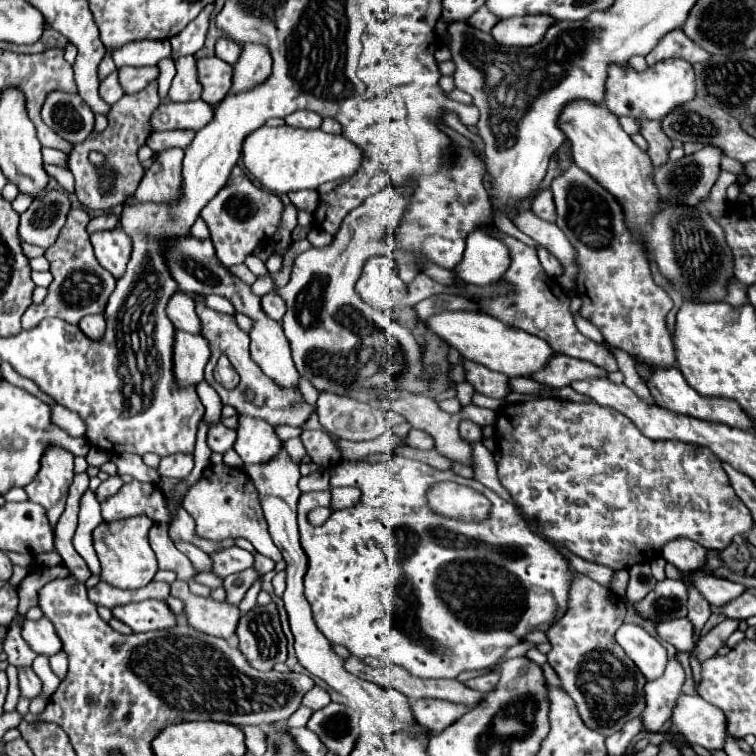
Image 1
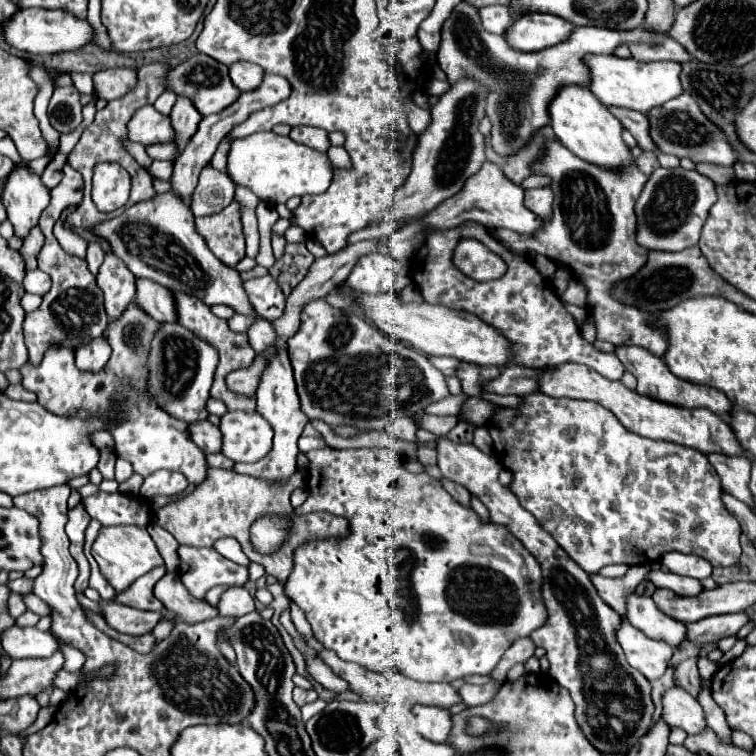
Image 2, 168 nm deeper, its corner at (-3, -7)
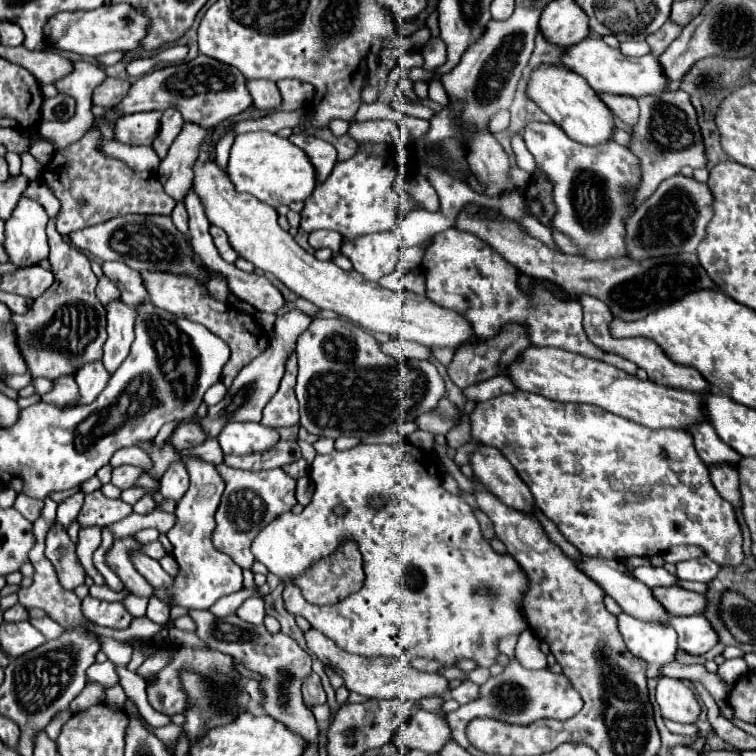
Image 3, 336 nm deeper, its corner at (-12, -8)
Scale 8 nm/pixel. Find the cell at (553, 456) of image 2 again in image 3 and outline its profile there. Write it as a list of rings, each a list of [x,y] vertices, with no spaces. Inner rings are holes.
[[[514,390],[510,394],[500,394],[496,398],[490,398],[486,402],[478,402],[474,412],[470,414],[470,430],[472,430],[472,438],[486,444],[486,446],[494,446],[502,452],[502,456],[516,468],[518,476],[526,482],[526,486],[530,488],[530,492],[534,494],[536,506],[544,512],[544,516],[548,520],[552,520],[558,530],[562,532],[562,536],[574,544],[580,554],[584,556],[598,556],[598,558],[630,558],[630,556],[644,556],[650,558],[654,554],[664,554],[668,548],[678,546],[678,544],[696,544],[700,548],[706,550],[706,554],[718,562],[720,566],[738,566],[744,560],[742,554],[742,532],[740,526],[736,522],[736,514],[732,504],[728,504],[728,500],[724,500],[718,490],[712,486],[710,478],[708,478],[708,466],[704,462],[700,462],[700,456],[696,454],[694,446],[692,446],[692,436],[684,430],[678,428],[666,428],[666,430],[650,430],[646,426],[640,426],[636,422],[630,422],[622,416],[616,416],[612,412],[606,412],[604,408],[596,408],[592,404],[570,404],[570,402],[554,402],[548,400],[540,394],[530,394],[530,392],[520,392]]]

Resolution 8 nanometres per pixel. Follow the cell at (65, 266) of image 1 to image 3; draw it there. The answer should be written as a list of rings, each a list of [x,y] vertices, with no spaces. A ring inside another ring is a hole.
[[[56,220],[48,222],[48,240],[50,240],[50,264],[52,264],[52,272],[54,272],[54,284],[40,296],[34,300],[32,308],[18,316],[12,314],[12,324],[14,324],[14,332],[16,332],[16,344],[20,346],[20,354],[28,366],[28,372],[38,378],[60,378],[60,376],[68,376],[68,374],[76,374],[84,364],[88,362],[96,362],[102,360],[102,344],[106,342],[106,310],[104,306],[100,306],[98,298],[96,298],[96,284],[98,278],[90,268],[90,260],[78,252],[74,246],[70,246],[68,242],[64,242],[64,238],[58,234],[56,230]]]

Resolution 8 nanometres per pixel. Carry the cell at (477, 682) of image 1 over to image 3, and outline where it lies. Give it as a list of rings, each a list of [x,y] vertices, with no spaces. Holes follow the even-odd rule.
[[[466,680],[466,682],[462,682],[458,688],[450,690],[450,696],[452,696],[458,704],[466,704],[466,702],[470,702],[472,698],[476,698],[478,690],[480,690],[480,688],[478,688],[478,684],[474,684],[474,682]]]

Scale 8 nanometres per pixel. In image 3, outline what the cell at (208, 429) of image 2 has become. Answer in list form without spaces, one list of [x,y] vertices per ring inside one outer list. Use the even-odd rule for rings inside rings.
[[[180,422],[168,440],[174,448],[184,450],[184,448],[192,448],[192,446],[202,444],[206,438],[204,438],[204,432],[200,430],[200,426],[196,426],[196,422],[186,422],[186,424]]]

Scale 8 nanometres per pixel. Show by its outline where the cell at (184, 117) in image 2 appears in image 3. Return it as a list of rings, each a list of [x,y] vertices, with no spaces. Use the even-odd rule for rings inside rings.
[[[184,124],[182,132],[170,146],[168,158],[160,162],[156,176],[160,178],[164,192],[176,202],[184,202],[192,186],[192,158],[196,158],[196,146],[200,146],[200,138],[206,134],[208,132],[200,126]]]

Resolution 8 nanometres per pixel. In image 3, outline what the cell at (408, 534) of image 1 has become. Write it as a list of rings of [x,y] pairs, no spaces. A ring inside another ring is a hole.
[[[358,444],[350,450],[344,450],[344,452],[330,452],[330,454],[324,454],[324,456],[316,456],[312,466],[310,466],[310,476],[312,476],[312,482],[314,482],[314,494],[312,494],[312,500],[308,506],[304,506],[304,510],[300,514],[280,514],[280,518],[274,518],[254,540],[252,544],[252,554],[256,556],[258,562],[262,562],[272,574],[276,574],[280,578],[280,582],[284,584],[284,602],[286,602],[286,610],[290,614],[298,614],[298,616],[304,616],[312,626],[316,626],[316,630],[322,630],[328,638],[332,638],[338,646],[344,646],[344,650],[352,650],[352,654],[384,654],[384,656],[400,656],[400,654],[406,654],[408,658],[434,658],[438,662],[442,662],[444,668],[448,666],[454,666],[458,660],[462,658],[472,658],[476,660],[480,666],[492,666],[496,656],[500,654],[496,644],[500,638],[508,636],[508,634],[518,634],[522,630],[528,628],[528,622],[522,620],[520,616],[520,610],[518,610],[518,604],[520,604],[520,598],[524,594],[524,586],[526,586],[526,578],[524,578],[524,572],[520,570],[520,566],[516,566],[516,560],[510,558],[510,556],[500,556],[492,550],[492,546],[482,538],[482,532],[480,532],[480,524],[476,522],[476,516],[472,512],[472,508],[464,502],[464,498],[460,496],[452,496],[440,482],[440,476],[436,474],[436,470],[432,466],[426,466],[422,464],[422,458],[428,458],[424,454],[424,450],[412,446],[412,444]],[[372,496],[384,496],[386,504],[380,508],[380,510],[374,510],[368,506],[368,500]],[[340,504],[344,506],[348,512],[346,516],[336,516],[332,512],[332,508]],[[344,540],[352,540],[358,544],[360,548],[360,554],[362,554],[362,560],[364,560],[364,586],[350,594],[348,598],[340,600],[338,604],[332,604],[332,606],[314,606],[314,604],[308,604],[300,592],[298,586],[292,584],[292,578],[298,578],[304,570],[310,568],[310,564],[318,562],[320,558],[326,558],[330,556],[330,552],[334,552],[336,548],[340,548],[340,542]]]

